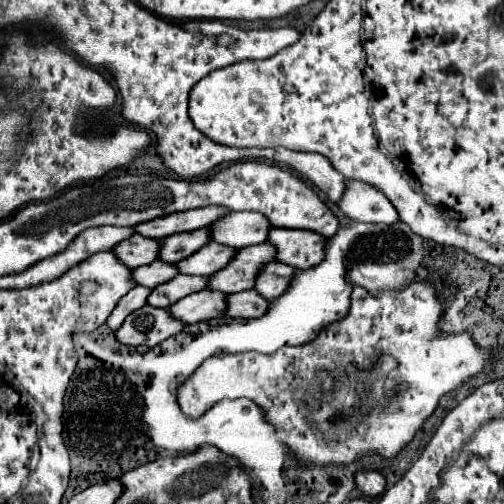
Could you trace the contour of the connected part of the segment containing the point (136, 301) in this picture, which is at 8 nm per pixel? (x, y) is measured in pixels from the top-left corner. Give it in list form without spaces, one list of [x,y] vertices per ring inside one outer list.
[[[137,285],[137,287],[133,287],[127,295],[123,295],[121,301],[117,303],[117,307],[113,309],[113,313],[109,315],[107,327],[113,329],[113,331],[117,331],[117,329],[123,325],[123,321],[125,321],[125,317],[127,317],[129,313],[133,313],[135,309],[141,309],[143,305],[147,305],[147,295],[149,295],[149,293],[151,293],[151,289],[145,289],[145,287]]]

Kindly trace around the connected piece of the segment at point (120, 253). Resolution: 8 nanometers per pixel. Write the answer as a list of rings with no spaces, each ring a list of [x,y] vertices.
[[[131,235],[129,239],[117,243],[111,253],[129,269],[135,269],[139,265],[149,265],[157,259],[157,241],[141,235]]]

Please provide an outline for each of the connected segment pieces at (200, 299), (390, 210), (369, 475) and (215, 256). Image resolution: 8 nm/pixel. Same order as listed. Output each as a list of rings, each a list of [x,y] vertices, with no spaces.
[[[207,289],[191,293],[189,297],[183,297],[181,301],[173,303],[169,309],[169,315],[173,319],[179,319],[181,323],[199,323],[213,317],[223,317],[225,311],[225,295],[223,293],[207,293]]]
[[[347,181],[345,193],[337,205],[353,221],[363,221],[363,223],[399,221],[391,201],[385,195],[381,195],[375,187],[361,181]]]
[[[363,471],[355,475],[355,485],[365,497],[379,497],[385,491],[385,479],[377,471]]]
[[[207,243],[193,255],[175,263],[175,267],[179,273],[185,273],[185,275],[209,277],[209,275],[217,273],[217,269],[223,269],[223,265],[229,263],[229,257],[233,257],[233,253],[235,253],[235,249],[229,249],[225,245]]]

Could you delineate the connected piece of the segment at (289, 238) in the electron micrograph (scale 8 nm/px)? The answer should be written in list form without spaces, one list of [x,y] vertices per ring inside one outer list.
[[[271,227],[267,243],[275,247],[275,259],[293,269],[309,269],[325,257],[325,237],[309,231]]]

